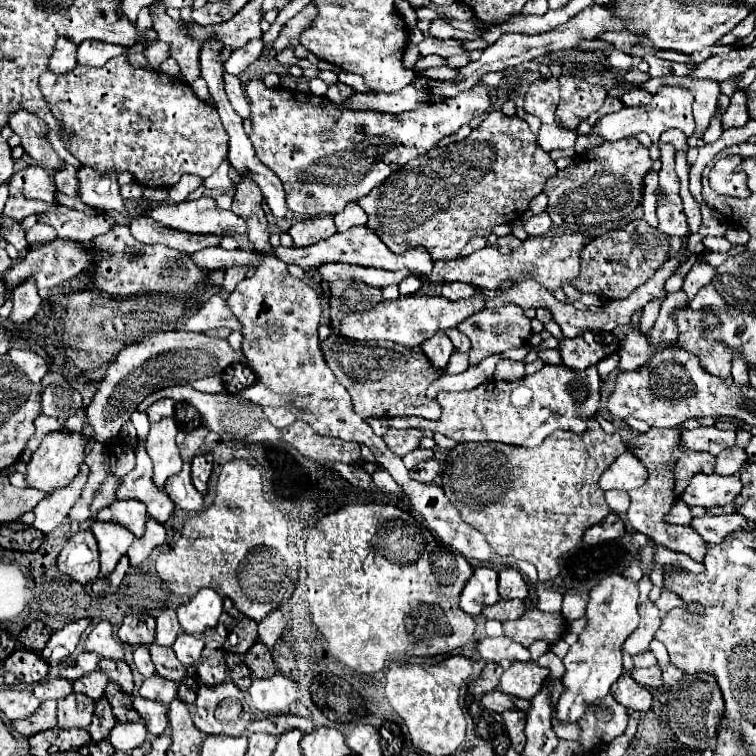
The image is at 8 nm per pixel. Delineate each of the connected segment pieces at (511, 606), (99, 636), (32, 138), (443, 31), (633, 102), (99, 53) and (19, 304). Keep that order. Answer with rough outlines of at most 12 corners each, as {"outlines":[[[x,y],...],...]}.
{"outlines":[[[521,600],[485,606],[485,618],[515,620],[525,612]],[[99,622],[85,650],[101,658],[123,660],[123,646],[109,622]],[[27,110],[9,126],[33,160],[55,170],[65,162],[51,148],[41,118]],[[437,18],[431,22],[431,34],[437,38],[453,38],[455,28]],[[645,90],[627,92],[621,102],[625,106],[645,106],[651,94]],[[85,40],[77,48],[77,64],[103,66],[123,54],[123,46]],[[35,280],[21,282],[13,290],[15,324],[35,316],[41,296]]]}

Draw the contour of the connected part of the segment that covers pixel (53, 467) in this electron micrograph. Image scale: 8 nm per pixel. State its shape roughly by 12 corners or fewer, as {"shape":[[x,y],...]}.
{"shape":[[65,428],[33,452],[27,480],[53,492],[85,462],[91,438]]}

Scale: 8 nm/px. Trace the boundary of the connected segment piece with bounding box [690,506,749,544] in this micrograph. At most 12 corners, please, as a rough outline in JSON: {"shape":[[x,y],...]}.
{"shape":[[690,507],[693,530],[705,542],[749,528],[741,514],[713,516],[707,508]]}

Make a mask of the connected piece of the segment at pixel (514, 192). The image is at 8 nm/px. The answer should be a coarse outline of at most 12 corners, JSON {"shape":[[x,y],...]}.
{"shape":[[489,112],[357,204],[391,252],[459,258],[557,172]]}

